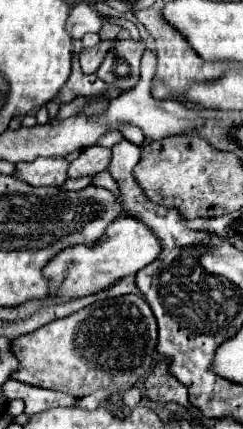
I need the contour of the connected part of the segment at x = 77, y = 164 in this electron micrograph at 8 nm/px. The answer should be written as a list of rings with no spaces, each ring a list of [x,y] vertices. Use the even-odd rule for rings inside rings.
[[[88,147],[88,151],[82,151],[78,159],[74,159],[68,167],[68,175],[72,179],[82,177],[82,175],[96,175],[104,169],[108,169],[112,161],[112,149],[108,147]]]

